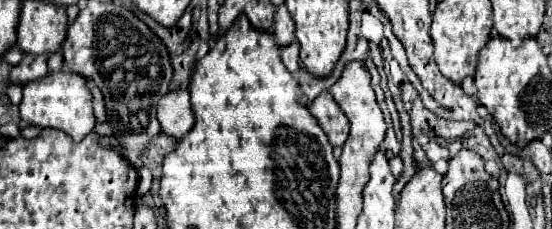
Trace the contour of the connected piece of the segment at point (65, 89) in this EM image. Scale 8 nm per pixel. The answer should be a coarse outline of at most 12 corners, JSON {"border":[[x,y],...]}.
{"border":[[58,70],[28,82],[20,118],[74,142],[96,124],[88,80]]}

